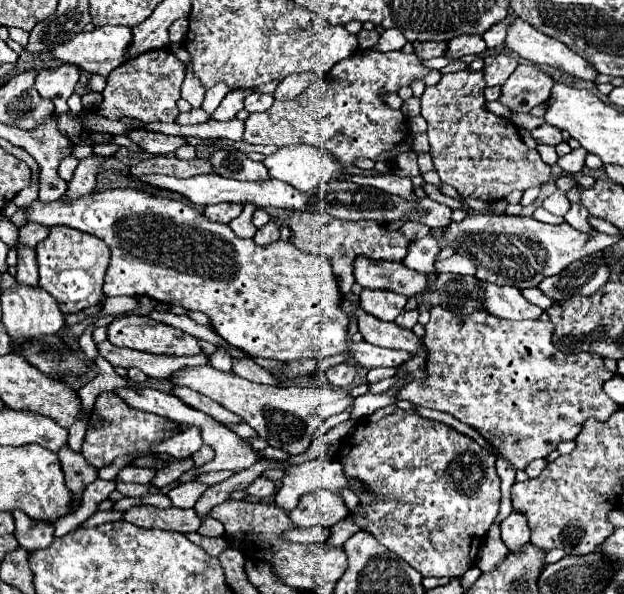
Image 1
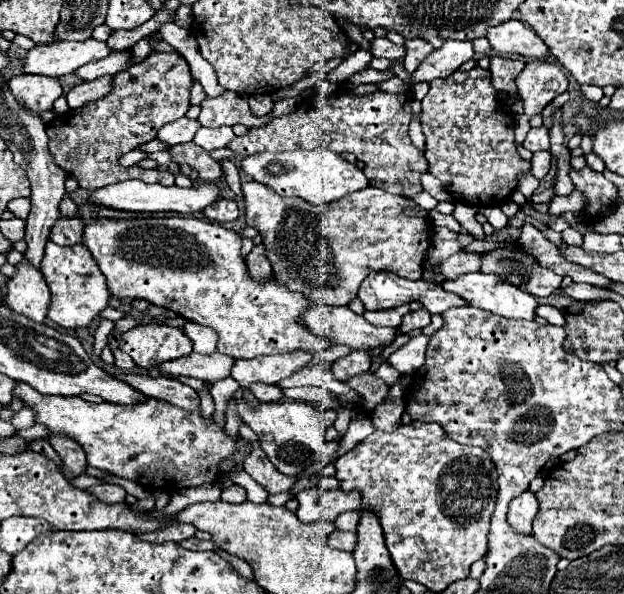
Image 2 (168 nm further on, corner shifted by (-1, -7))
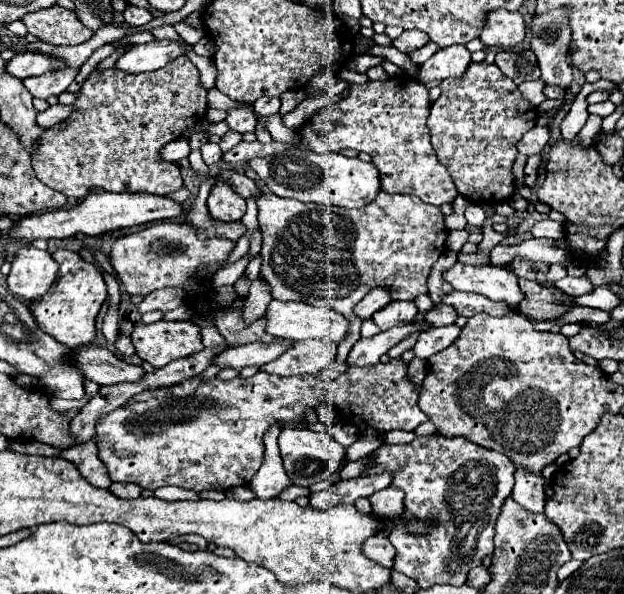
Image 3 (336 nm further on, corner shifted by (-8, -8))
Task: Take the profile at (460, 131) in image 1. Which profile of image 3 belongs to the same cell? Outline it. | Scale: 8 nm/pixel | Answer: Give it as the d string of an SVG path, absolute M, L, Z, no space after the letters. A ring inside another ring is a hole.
M470 63L462 77L444 79L440 83L442 95L434 101L428 117L428 129L432 135L432 147L438 155L438 161L450 173L458 193L470 203L502 203L510 201L516 191L516 181L512 175L512 163L516 159L516 143L520 137L536 125L536 109L522 99L518 87L508 79L496 65L488 63Z

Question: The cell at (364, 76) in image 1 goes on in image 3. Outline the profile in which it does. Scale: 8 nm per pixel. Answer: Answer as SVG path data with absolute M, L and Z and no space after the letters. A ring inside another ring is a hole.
M390 77L386 81L370 81L368 85L350 85L350 95L336 105L324 107L316 111L298 131L300 143L260 143L260 141L240 141L228 153L222 155L228 163L250 161L254 157L276 155L284 153L284 149L300 149L300 151L314 151L314 153L328 153L328 151L342 151L352 147L356 151L364 151L372 157L372 163L380 171L382 189L388 193L404 193L416 195L424 203L442 205L452 203L458 195L448 171L438 163L436 153L430 145L430 133L426 127L426 117L430 113L430 99L426 87L410 77Z

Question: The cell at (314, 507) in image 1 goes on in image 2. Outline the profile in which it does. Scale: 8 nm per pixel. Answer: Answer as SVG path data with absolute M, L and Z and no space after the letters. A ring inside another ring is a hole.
M321 486L307 488L297 496L299 508L297 518L301 522L317 522L317 520L335 520L341 512L361 510L359 492L343 492L341 488L323 490Z

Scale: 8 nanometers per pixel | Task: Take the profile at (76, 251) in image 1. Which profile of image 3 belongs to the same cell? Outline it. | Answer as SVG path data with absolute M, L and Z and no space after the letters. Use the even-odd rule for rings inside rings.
M58 249L52 253L52 257L60 267L56 281L52 289L44 297L40 297L40 301L30 303L30 311L34 313L40 329L44 329L56 341L70 347L86 345L96 337L96 315L108 297L104 275L92 263L84 261L80 253Z

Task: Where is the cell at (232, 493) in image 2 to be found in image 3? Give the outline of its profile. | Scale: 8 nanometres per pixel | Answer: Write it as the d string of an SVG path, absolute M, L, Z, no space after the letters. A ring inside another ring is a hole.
M242 485L242 487L226 489L226 497L228 497L228 499L236 499L236 501L250 501L250 499L254 499L254 493L252 493L250 487Z

